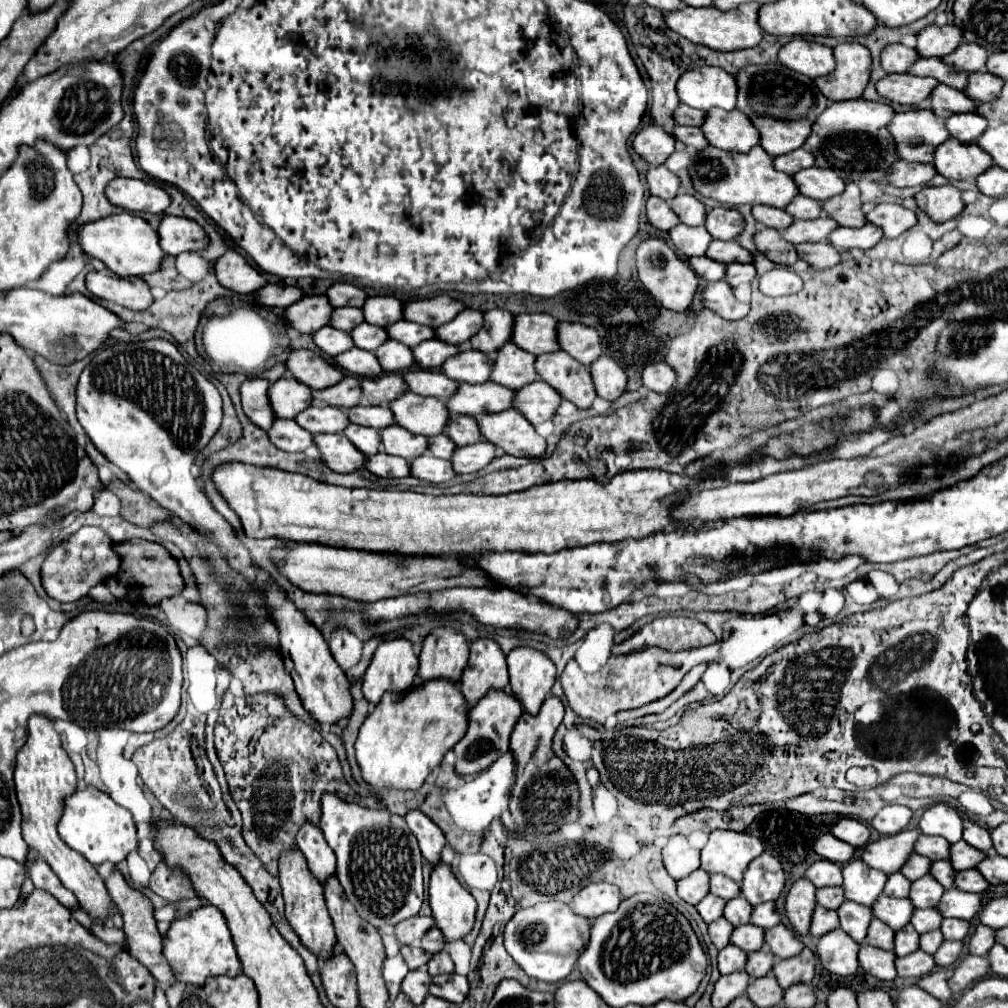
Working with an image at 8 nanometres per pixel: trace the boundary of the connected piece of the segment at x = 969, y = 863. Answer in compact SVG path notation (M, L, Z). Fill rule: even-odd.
M964 840L950 844L950 864L954 870L968 870L974 868L984 858L984 852L972 848Z

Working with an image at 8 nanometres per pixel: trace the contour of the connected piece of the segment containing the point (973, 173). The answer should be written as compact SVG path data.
M948 138L944 144L936 148L934 168L948 180L966 180L978 178L992 166L992 158L984 154L984 150L972 144L960 144L956 138Z

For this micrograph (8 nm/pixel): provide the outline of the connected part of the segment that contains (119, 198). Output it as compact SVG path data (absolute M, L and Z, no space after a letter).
M132 178L110 180L106 188L106 196L112 206L130 212L162 214L170 206L170 196L160 186Z

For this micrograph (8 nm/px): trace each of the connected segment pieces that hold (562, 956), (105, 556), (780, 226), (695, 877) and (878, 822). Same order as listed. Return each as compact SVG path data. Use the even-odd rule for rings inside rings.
M550 900L518 910L506 924L504 946L508 954L514 958L514 962L530 978L542 982L560 982L576 966L580 952L588 944L588 936L590 936L590 922L586 918L576 916L568 904Z
M82 526L68 540L56 544L46 554L42 562L42 586L46 594L58 602L76 602L88 594L88 590L96 584L102 584L108 576L114 576L120 568L120 556L112 550L112 542L108 536L96 526Z
M752 206L752 216L758 224L764 224L768 228L776 228L778 232L786 230L794 218L780 208L772 208L772 206Z
M696 870L688 878L678 880L676 890L684 902L696 906L708 894L708 874L704 870Z
M884 806L872 820L872 828L884 836L898 834L908 828L912 810L906 806Z

